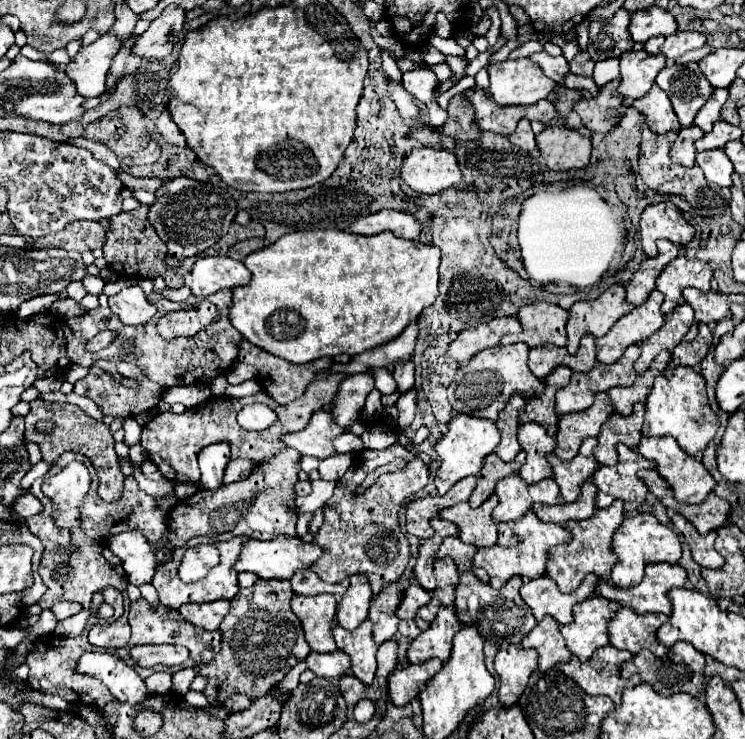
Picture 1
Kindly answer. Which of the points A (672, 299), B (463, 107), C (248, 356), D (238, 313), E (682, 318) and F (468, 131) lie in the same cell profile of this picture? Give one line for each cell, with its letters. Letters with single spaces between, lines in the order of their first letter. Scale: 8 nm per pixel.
A
B F
C
D
E

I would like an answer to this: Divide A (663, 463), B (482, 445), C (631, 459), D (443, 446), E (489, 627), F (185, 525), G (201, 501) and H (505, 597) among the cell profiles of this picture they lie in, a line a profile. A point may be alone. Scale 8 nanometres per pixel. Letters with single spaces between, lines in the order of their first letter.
A
B D
C
E H
F G

